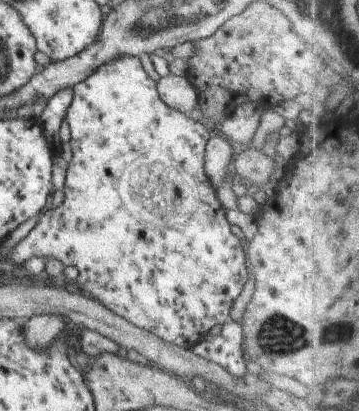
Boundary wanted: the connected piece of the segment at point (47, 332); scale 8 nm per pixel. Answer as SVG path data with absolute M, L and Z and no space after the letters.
M34 315L24 323L22 335L26 333L26 345L34 351L44 349L46 345L50 345L50 341L62 335L66 328L60 315L48 315L47 317Z

